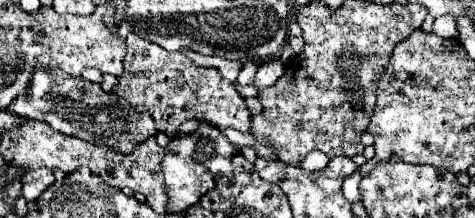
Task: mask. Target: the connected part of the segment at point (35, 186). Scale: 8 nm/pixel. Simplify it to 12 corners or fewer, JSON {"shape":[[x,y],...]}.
{"shape":[[49,168],[29,170],[23,178],[23,196],[33,202],[55,180]]}

